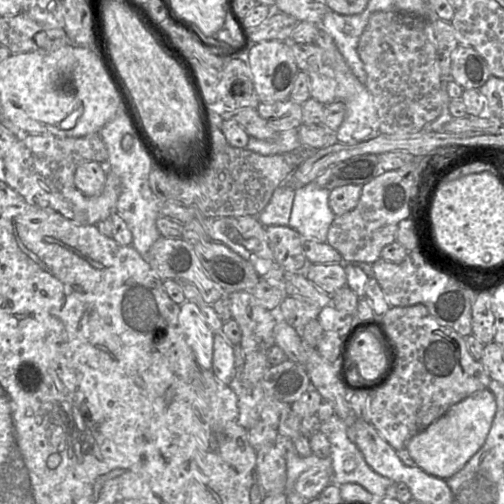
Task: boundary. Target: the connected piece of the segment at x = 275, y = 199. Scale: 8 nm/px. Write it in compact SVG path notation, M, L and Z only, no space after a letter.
M289 185L279 186L273 193L268 205L257 216L264 226L287 226L289 224L295 190Z

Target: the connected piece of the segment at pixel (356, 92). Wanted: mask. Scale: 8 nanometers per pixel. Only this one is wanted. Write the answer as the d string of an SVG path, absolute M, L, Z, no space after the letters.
M320 31L315 44L324 51L324 64L332 67L335 73L337 82L335 101L342 101L346 105L344 121L335 132L337 142L346 145L355 145L377 137L380 134L379 118L371 94L365 85L353 75L332 37Z

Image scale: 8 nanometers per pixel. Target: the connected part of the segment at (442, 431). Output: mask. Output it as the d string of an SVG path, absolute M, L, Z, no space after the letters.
M488 388L451 406L443 416L409 441L407 449L416 466L438 478L447 480L452 477L466 465L485 443L496 409L495 396Z

